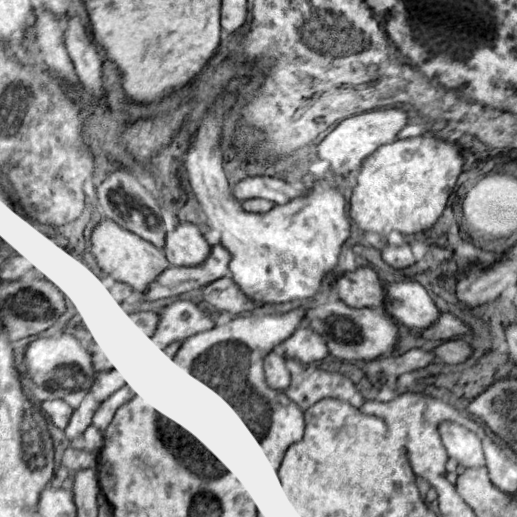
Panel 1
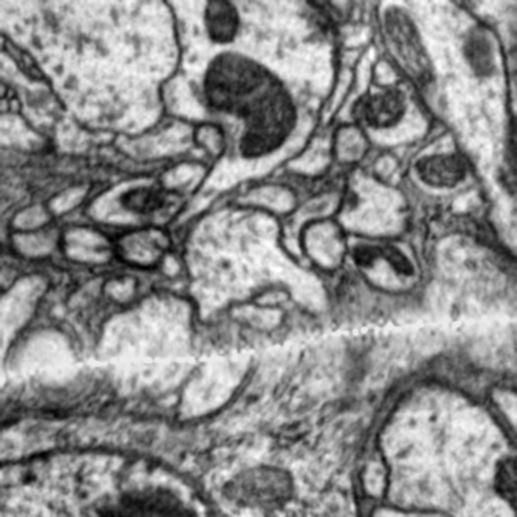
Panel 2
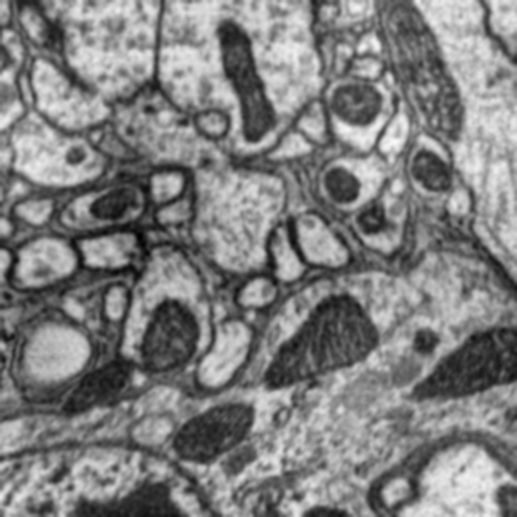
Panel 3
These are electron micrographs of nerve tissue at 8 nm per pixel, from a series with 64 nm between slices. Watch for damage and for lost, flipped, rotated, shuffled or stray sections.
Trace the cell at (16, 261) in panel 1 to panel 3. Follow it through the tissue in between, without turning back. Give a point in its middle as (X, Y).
(460, 205)

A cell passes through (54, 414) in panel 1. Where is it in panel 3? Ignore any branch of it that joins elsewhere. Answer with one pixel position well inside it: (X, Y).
(365, 68)

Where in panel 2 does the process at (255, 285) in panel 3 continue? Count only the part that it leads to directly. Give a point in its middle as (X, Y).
(270, 298)

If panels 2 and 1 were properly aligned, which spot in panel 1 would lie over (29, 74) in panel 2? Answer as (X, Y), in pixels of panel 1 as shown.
(429, 490)

